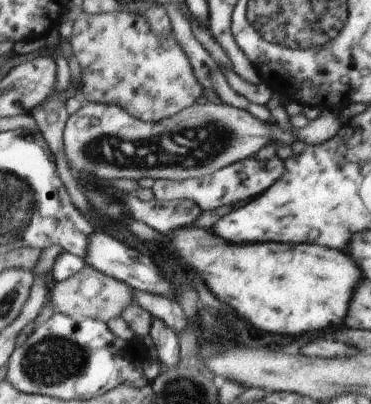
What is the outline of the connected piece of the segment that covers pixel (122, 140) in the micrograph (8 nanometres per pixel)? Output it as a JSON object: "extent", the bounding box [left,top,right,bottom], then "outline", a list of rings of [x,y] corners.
{"extent":[63,101,343,180],"outline":[[[95,101],[83,102],[82,107],[68,116],[63,129],[64,150],[67,154],[71,168],[93,172],[97,178],[133,178],[141,180],[147,176],[155,179],[183,180],[201,178],[213,174],[216,170],[229,166],[231,163],[241,161],[256,155],[263,146],[275,142],[282,154],[289,152],[289,147],[296,140],[307,145],[318,145],[340,131],[343,122],[340,121],[341,110],[333,112],[331,109],[322,110],[320,115],[309,121],[304,127],[295,128],[293,132],[284,130],[278,124],[269,124],[255,118],[246,110],[231,106],[227,103],[215,104],[211,101],[200,101],[197,104],[180,110],[175,116],[170,116],[161,122],[149,122],[132,117],[124,108],[111,103]]]}

